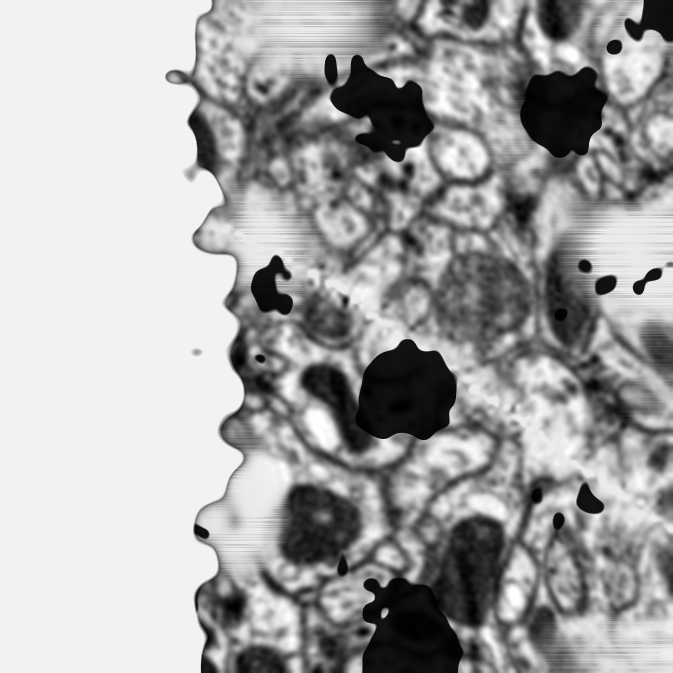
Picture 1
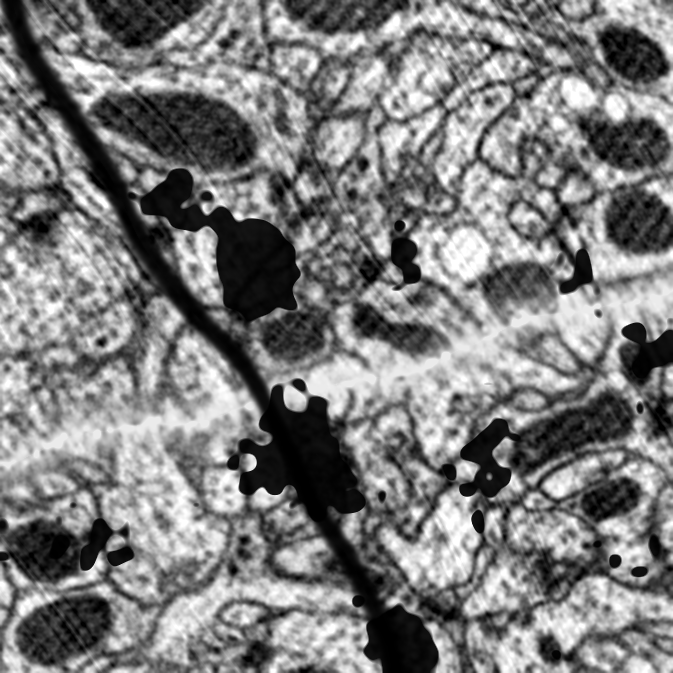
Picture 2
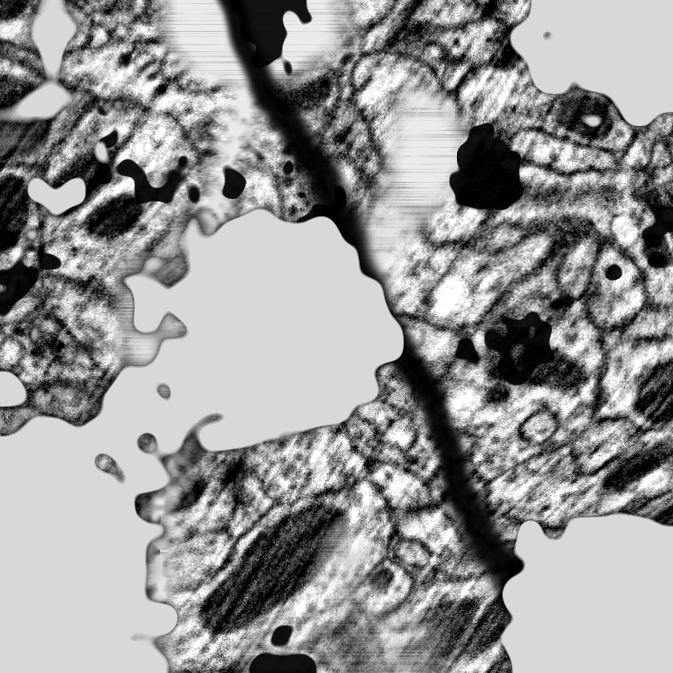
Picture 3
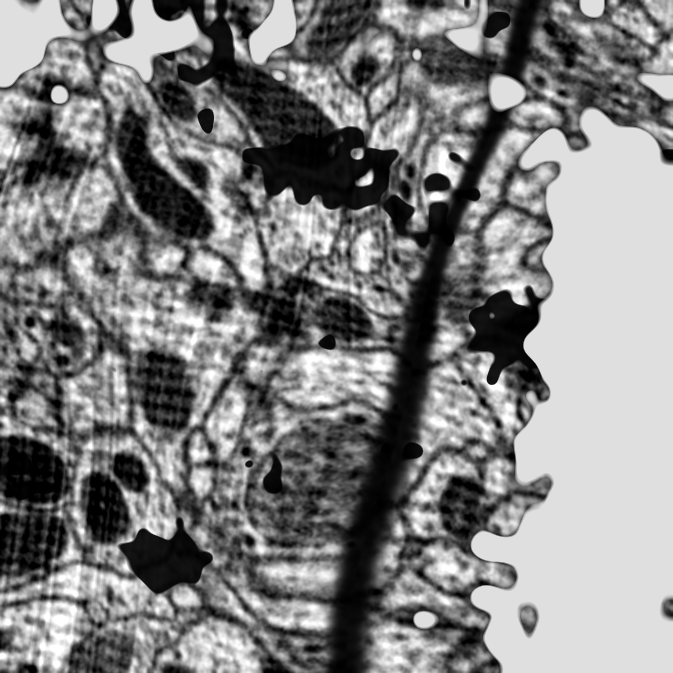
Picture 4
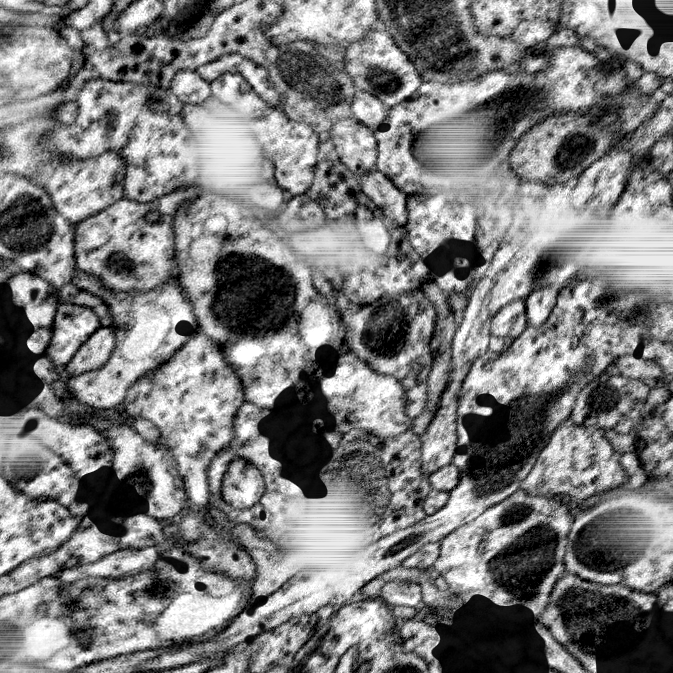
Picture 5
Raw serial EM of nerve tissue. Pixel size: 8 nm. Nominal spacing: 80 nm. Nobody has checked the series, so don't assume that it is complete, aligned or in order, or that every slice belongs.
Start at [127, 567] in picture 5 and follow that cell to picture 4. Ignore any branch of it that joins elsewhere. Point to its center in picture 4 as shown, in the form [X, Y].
[408, 593]

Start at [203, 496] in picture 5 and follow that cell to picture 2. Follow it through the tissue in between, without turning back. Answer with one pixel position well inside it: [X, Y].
[443, 401]

